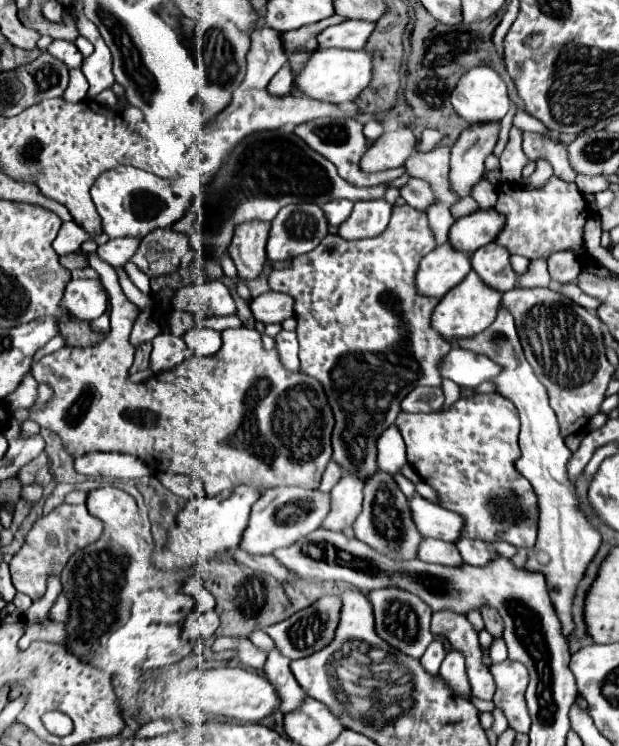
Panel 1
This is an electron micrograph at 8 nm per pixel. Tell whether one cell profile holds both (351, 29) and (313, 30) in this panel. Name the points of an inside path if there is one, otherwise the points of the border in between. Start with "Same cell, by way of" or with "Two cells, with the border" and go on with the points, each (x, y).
Two cells, with the border (319, 48), (319, 44), (317, 41), (318, 34), (321, 34), (326, 28), (329, 28), (330, 26), (341, 24), (342, 22), (345, 22), (349, 19)

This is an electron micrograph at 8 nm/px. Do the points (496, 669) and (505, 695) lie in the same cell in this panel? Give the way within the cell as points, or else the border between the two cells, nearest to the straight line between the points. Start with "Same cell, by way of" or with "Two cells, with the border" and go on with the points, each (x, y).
Same cell, by way of (505, 682)

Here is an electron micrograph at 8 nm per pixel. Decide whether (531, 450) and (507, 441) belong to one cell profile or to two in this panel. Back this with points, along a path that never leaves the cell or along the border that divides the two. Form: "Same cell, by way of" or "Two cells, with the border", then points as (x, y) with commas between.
Two cells, with the border (519, 416), (519, 419), (521, 420), (521, 430), (519, 433), (521, 458), (516, 462), (516, 468), (522, 473), (522, 476), (526, 477)

